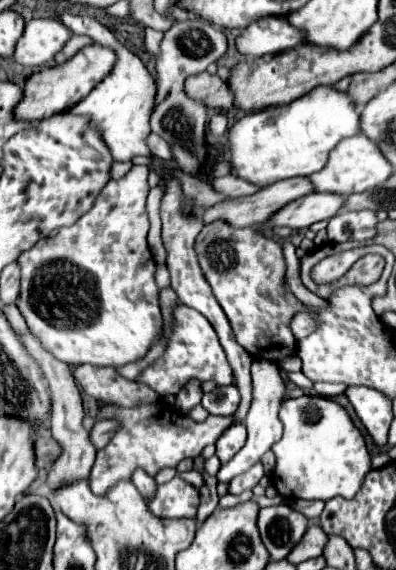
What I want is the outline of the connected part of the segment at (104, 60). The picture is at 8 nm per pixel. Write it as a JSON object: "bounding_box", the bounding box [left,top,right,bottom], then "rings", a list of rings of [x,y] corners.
{"bounding_box":[16,44,116,122],"rings":[[[88,44],[82,50],[78,50],[68,62],[32,74],[24,86],[24,102],[16,106],[16,118],[24,118],[32,122],[32,120],[44,120],[64,110],[70,110],[82,98],[86,98],[90,90],[94,90],[94,86],[104,76],[110,74],[114,64],[116,64],[116,54],[110,48],[100,44]]]}

